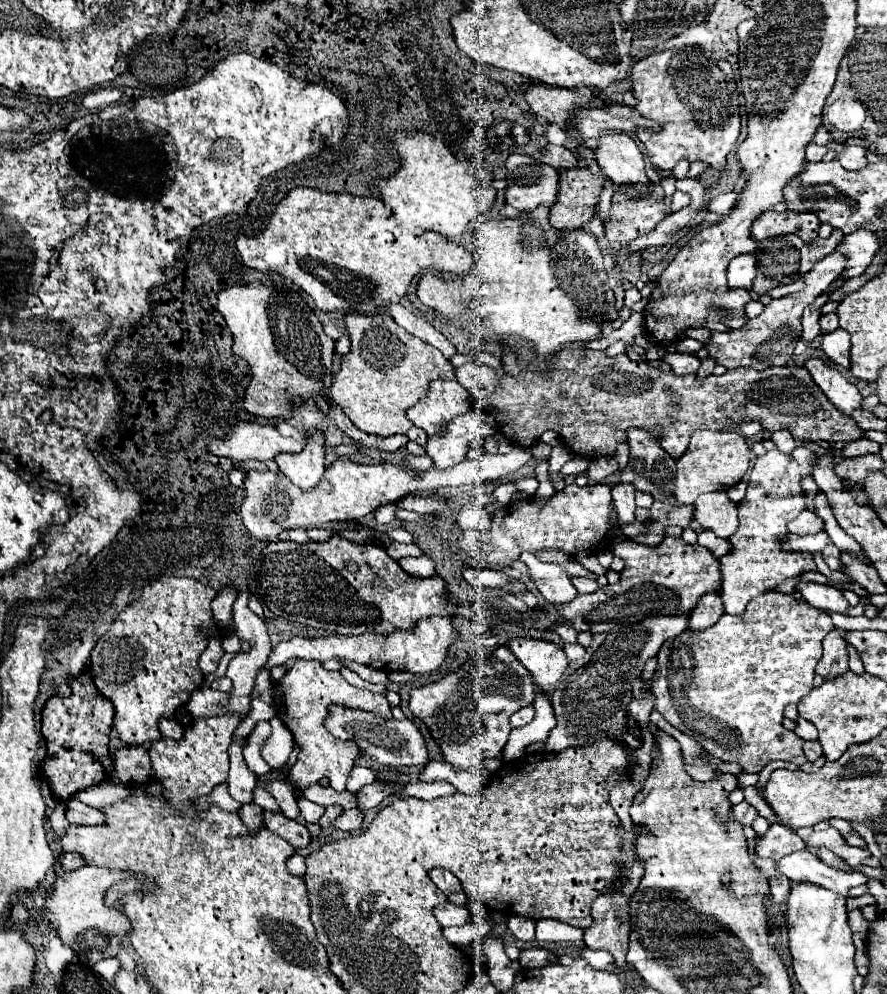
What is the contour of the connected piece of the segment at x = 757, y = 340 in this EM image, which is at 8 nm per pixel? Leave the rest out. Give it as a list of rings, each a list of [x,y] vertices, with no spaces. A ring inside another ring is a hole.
[[[832,252],[822,262],[816,262],[810,272],[804,276],[804,288],[800,292],[788,294],[778,300],[770,300],[770,304],[764,306],[764,312],[756,318],[746,320],[746,324],[738,330],[724,330],[724,332],[712,332],[710,340],[706,342],[706,350],[710,358],[714,358],[718,364],[730,368],[750,367],[754,370],[766,370],[768,366],[784,366],[792,354],[794,344],[802,338],[802,312],[808,304],[812,304],[832,282],[842,274],[846,258],[842,254]]]

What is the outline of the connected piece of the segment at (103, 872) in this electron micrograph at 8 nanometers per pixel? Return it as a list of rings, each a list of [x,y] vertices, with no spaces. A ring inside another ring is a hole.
[[[82,866],[78,870],[72,870],[66,876],[56,878],[52,896],[44,898],[44,918],[50,922],[50,926],[56,932],[86,932],[86,960],[88,962],[100,962],[104,958],[112,958],[118,954],[118,946],[122,942],[122,932],[130,932],[128,918],[116,910],[108,908],[102,900],[108,886],[114,882],[120,882],[128,874],[120,870],[106,870],[106,868],[94,868],[94,866]]]

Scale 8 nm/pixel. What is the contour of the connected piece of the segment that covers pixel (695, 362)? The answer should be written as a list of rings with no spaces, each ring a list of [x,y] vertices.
[[[666,354],[664,356],[664,362],[668,362],[674,370],[674,374],[690,374],[690,372],[696,372],[698,366],[700,366],[700,360],[692,354]]]

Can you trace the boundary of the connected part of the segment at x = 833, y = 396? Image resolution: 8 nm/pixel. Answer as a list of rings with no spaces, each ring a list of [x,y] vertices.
[[[808,358],[804,362],[804,368],[810,372],[812,380],[822,388],[826,398],[844,414],[852,414],[852,410],[862,408],[862,396],[858,388],[846,380],[842,372],[838,372],[834,366],[826,364],[822,358]]]

